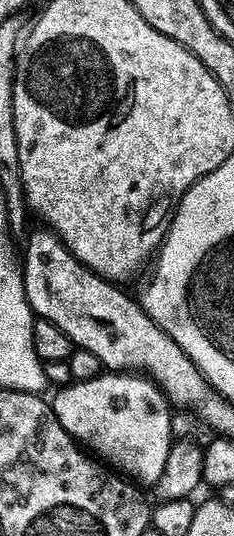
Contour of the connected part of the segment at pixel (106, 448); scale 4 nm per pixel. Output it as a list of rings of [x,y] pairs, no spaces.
[[[107,373],[101,378],[76,382],[58,391],[56,398],[51,399],[52,410],[60,415],[60,423],[68,435],[97,459],[103,460],[133,483],[145,482],[149,488],[155,487],[162,480],[167,461],[173,454],[173,403],[168,401],[167,394],[151,377]]]

